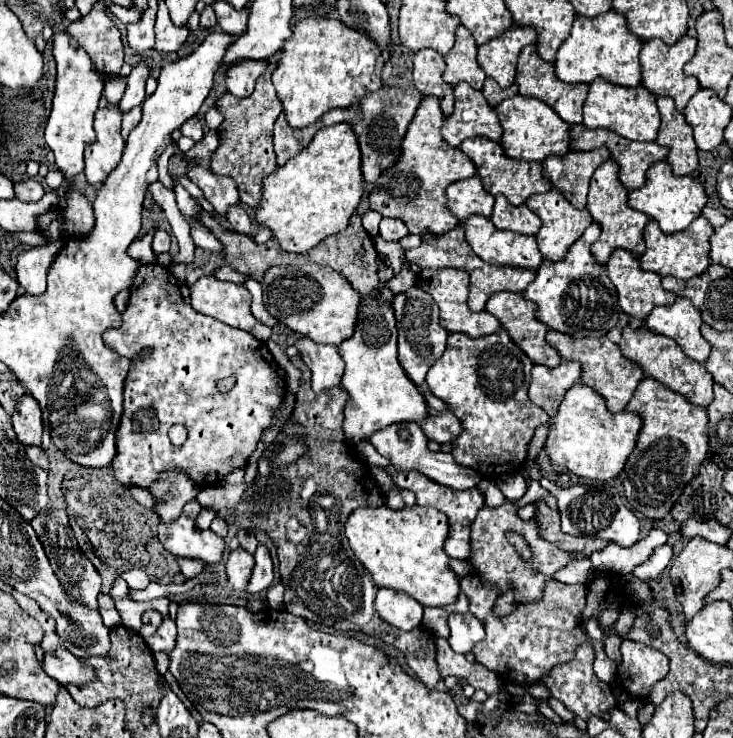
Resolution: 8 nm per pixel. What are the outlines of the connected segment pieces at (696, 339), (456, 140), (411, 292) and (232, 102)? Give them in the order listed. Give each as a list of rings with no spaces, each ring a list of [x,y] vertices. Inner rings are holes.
[[[678,297],[674,305],[658,305],[644,325],[654,333],[674,339],[694,361],[704,363],[712,353],[710,343],[700,333],[702,317],[686,297]]]
[[[466,81],[454,87],[454,113],[446,117],[442,137],[458,147],[468,137],[488,137],[492,141],[502,139],[502,125],[496,109],[486,101],[482,91],[472,89]]]
[[[412,285],[408,291],[400,293],[394,299],[392,309],[398,325],[398,361],[406,375],[416,385],[422,385],[428,369],[442,357],[448,341],[448,331],[440,325],[440,309],[430,297],[430,293],[426,293],[418,285]]]
[[[270,57],[270,67],[256,81],[256,89],[250,97],[238,99],[226,91],[216,101],[216,109],[224,115],[224,123],[218,129],[220,147],[210,157],[210,169],[216,175],[236,177],[240,199],[242,199],[242,203],[246,203],[252,209],[260,207],[262,179],[278,169],[276,153],[274,153],[274,145],[272,145],[272,127],[274,127],[274,121],[278,119],[278,115],[282,113],[282,103],[278,101],[274,85],[270,81],[270,73],[276,67],[276,63],[278,63],[278,59]]]

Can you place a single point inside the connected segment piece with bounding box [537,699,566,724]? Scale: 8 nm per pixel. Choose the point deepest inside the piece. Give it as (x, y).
(543, 708)

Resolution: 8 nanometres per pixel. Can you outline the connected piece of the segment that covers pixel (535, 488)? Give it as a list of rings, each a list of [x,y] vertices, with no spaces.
[[[532,481],[532,483],[528,485],[526,497],[520,499],[520,501],[516,501],[516,505],[518,505],[518,507],[524,507],[526,503],[534,503],[536,499],[542,499],[550,509],[558,509],[558,501],[552,499],[552,495],[548,495],[546,489],[542,489],[542,485],[540,485],[538,481]]]

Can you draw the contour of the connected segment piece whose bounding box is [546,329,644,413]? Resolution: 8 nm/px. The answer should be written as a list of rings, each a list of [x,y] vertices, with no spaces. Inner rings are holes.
[[[554,329],[548,331],[546,341],[558,349],[558,353],[568,359],[568,361],[578,361],[582,363],[582,383],[592,387],[596,393],[602,393],[602,397],[606,397],[608,401],[608,409],[614,413],[620,413],[626,409],[626,405],[632,399],[634,389],[638,387],[638,383],[644,379],[644,371],[642,367],[638,367],[638,363],[626,359],[620,351],[620,347],[616,343],[612,343],[606,335],[596,339],[596,337],[582,337],[582,339],[574,339],[570,335],[564,333],[556,333]]]

